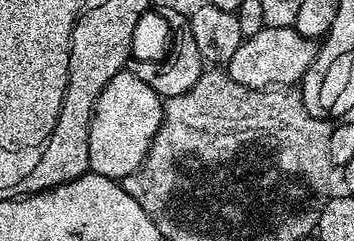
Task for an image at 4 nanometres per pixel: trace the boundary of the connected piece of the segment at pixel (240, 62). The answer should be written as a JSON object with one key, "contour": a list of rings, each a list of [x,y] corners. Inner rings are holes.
{"contour":[[[264,28],[259,30],[259,34],[244,37],[239,46],[239,50],[235,50],[235,54],[231,54],[227,71],[231,78],[235,78],[235,82],[239,82],[248,88],[276,88],[278,86],[293,86],[304,76],[305,71],[311,66],[311,62],[315,62],[317,57],[318,41],[308,40],[306,36],[298,34],[296,28]]]}

